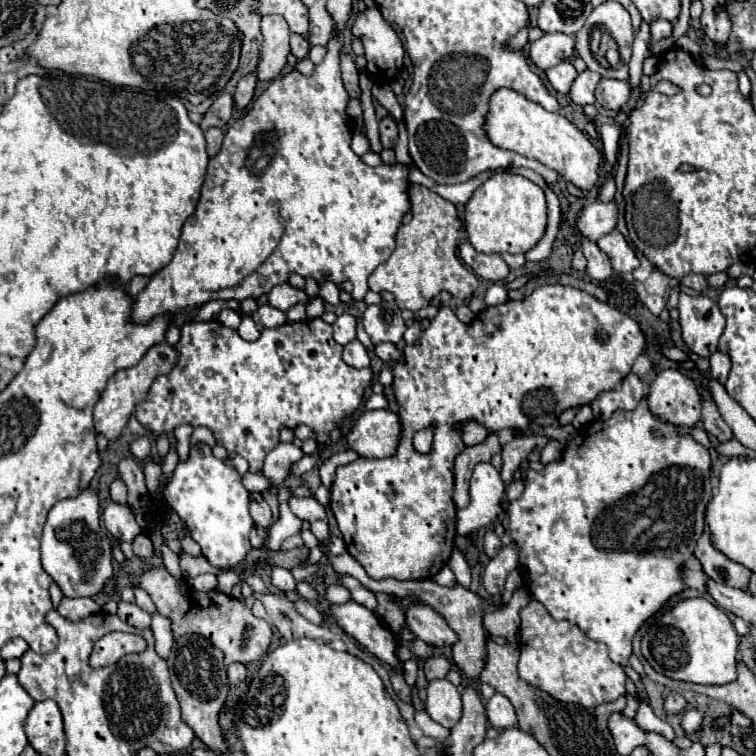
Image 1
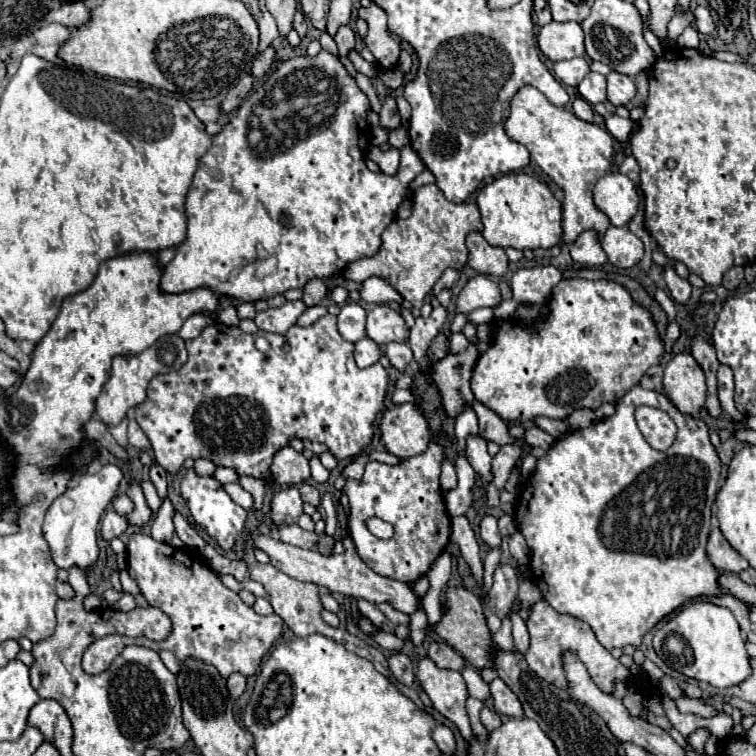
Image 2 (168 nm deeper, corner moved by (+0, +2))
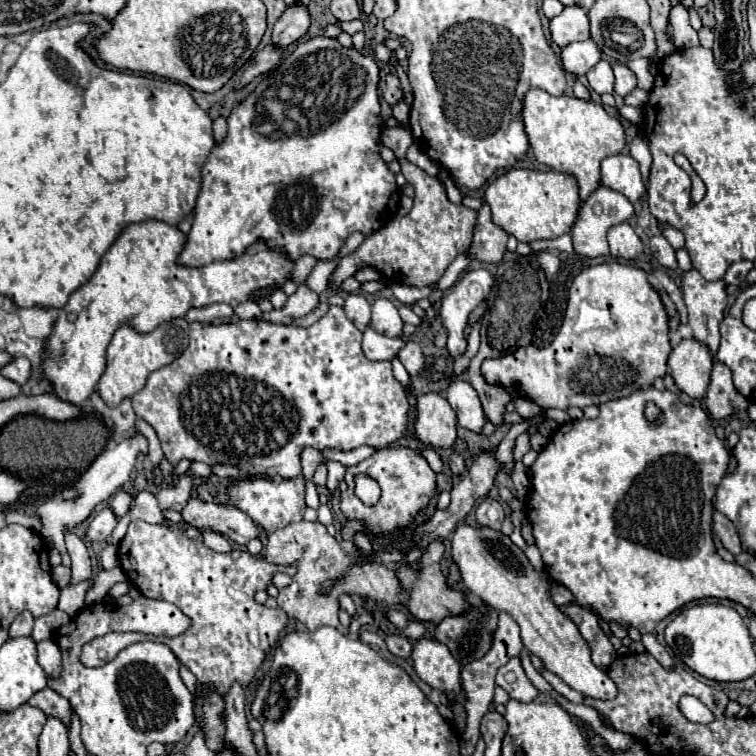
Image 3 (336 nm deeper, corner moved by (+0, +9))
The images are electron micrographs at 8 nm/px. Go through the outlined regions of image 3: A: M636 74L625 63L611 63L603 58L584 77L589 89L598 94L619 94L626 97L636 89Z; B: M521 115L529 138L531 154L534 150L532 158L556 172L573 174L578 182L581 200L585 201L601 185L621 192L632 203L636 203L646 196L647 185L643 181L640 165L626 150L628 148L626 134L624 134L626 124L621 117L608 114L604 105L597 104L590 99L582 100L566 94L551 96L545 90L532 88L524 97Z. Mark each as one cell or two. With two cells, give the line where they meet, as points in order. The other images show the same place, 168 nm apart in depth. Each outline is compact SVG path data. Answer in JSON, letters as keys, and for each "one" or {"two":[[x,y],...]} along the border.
{"A":{"two":[[612,64],[614,76],[613,89],[615,91]]},"B":{"two":[[625,150],[608,155],[600,163],[601,184]]}}

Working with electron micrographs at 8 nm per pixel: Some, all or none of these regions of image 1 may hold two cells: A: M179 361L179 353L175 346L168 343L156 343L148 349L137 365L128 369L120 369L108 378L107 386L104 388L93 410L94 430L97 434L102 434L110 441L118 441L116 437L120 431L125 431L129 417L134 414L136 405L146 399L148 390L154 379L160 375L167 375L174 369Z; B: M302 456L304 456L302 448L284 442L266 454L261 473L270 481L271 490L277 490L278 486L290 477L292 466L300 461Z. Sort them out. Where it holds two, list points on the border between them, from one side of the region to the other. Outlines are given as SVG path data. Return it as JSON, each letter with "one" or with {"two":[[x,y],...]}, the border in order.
{"A":"one","B":"one"}

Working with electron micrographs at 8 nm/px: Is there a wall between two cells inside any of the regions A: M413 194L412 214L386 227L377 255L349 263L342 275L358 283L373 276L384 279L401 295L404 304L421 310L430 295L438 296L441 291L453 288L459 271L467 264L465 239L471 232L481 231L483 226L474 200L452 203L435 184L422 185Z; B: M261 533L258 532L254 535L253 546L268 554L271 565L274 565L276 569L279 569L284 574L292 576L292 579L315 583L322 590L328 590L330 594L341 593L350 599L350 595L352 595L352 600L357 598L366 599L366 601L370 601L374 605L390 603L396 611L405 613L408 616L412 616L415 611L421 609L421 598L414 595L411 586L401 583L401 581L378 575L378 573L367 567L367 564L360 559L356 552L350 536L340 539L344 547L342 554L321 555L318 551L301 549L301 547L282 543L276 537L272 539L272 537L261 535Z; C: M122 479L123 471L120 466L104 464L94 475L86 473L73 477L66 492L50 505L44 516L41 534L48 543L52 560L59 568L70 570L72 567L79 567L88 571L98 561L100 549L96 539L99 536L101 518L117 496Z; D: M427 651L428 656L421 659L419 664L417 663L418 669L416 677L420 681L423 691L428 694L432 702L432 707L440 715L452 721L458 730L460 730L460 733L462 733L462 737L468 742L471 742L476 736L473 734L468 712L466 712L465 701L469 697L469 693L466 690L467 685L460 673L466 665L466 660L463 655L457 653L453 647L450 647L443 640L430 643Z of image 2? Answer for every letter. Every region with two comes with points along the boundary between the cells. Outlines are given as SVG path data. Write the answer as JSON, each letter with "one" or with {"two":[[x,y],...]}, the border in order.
{"A":{"two":[[458,271],[454,268],[448,268],[433,283],[429,290],[430,294]]},"B":"one","C":"one","D":{"two":[[427,657],[440,668],[455,669],[459,672]]}}

